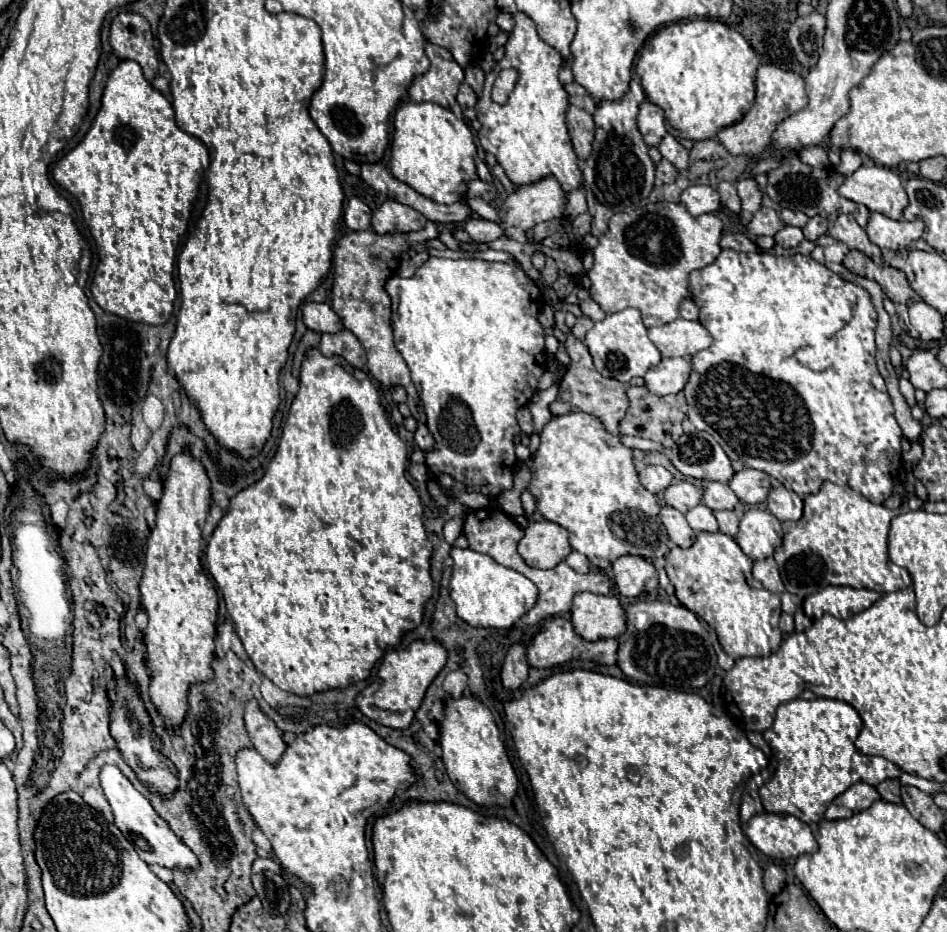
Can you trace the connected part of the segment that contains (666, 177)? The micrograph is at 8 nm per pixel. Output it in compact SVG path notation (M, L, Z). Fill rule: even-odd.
M662 159L662 161L656 165L656 179L660 179L662 183L674 183L676 177L678 177L676 167L672 167L672 163L668 163L666 159Z

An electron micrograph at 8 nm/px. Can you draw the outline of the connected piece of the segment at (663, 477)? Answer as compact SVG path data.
M648 465L640 471L640 483L650 493L660 493L672 483L672 475L662 465Z

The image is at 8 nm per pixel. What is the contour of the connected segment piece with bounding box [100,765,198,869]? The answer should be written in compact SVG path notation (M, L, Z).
M104 765L100 769L100 785L104 789L106 801L110 803L110 809L114 815L114 825L122 831L122 835L132 843L136 853L146 863L158 863L168 869L198 867L198 859L194 857L194 853L184 843L180 843L180 839L176 839L176 835L172 835L168 823L162 817L158 817L158 813L152 809L148 799L140 791L134 789L134 785L122 775L122 771L118 767Z

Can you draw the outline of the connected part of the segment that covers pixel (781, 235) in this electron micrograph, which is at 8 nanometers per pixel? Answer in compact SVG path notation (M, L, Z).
M784 227L782 231L776 233L776 243L786 247L786 249L792 249L792 247L798 247L802 241L804 241L804 235L802 235L802 229L800 227Z

